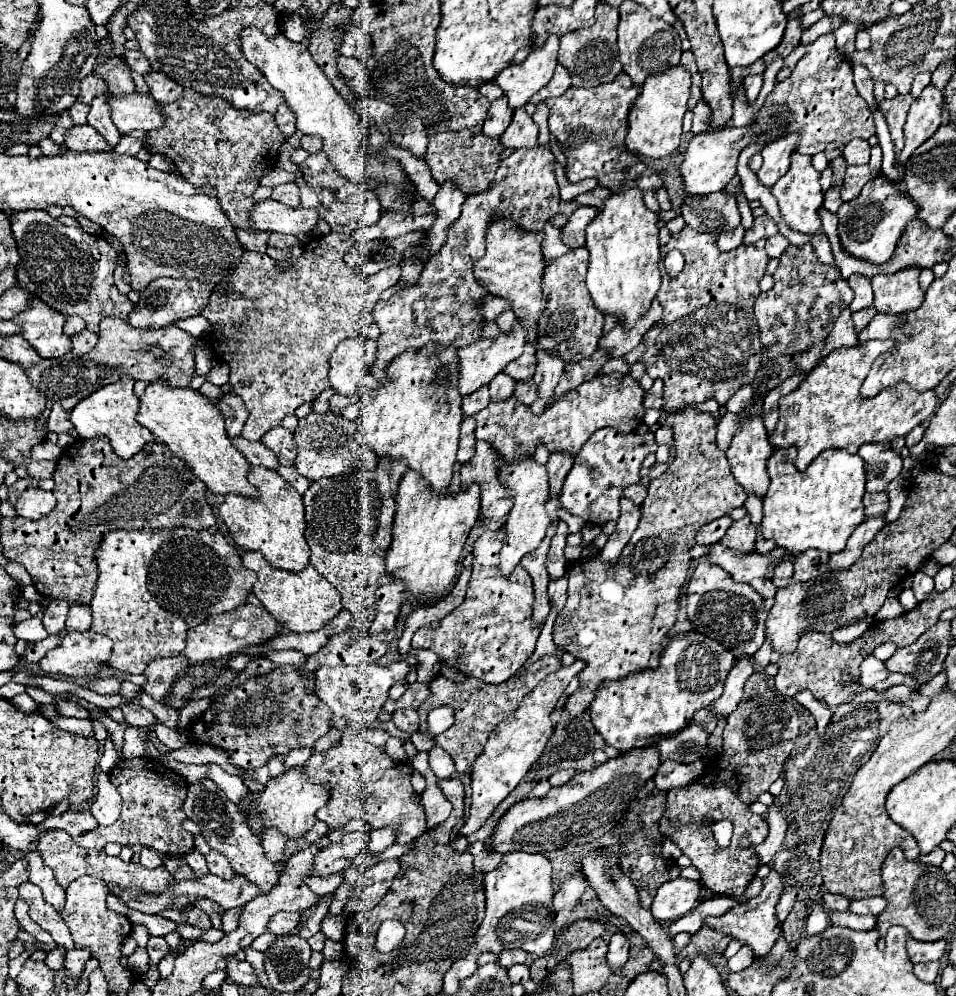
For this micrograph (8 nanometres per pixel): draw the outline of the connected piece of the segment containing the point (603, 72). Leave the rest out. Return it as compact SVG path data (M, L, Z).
M602 12L602 16L596 16L596 24L592 28L576 30L570 36L560 38L558 62L560 64L564 62L564 66L570 70L572 86L598 86L600 82L614 80L622 72L622 64L618 62L618 50L616 50L616 26L618 26L618 16Z

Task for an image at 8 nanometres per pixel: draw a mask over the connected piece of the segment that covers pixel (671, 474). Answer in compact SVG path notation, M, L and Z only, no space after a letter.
M684 410L676 414L662 414L658 424L670 426L676 438L676 460L670 468L656 480L650 480L646 500L642 502L642 518L640 526L634 530L630 542L624 546L616 565L602 562L598 554L589 561L578 566L578 562L568 568L568 602L562 612L558 612L556 626L554 626L554 642L562 646L566 652L576 656L578 660L586 662L586 668L578 674L580 678L580 692L568 696L564 710L574 718L584 712L592 700L594 692L604 680L620 680L628 674L656 668L658 656L664 648L660 644L666 638L666 632L676 622L678 610L678 596L682 584L688 580L688 566L690 556L688 550L694 546L694 532L724 514L732 508L738 508L746 500L746 490L734 482L726 454L716 446L716 418L712 414Z

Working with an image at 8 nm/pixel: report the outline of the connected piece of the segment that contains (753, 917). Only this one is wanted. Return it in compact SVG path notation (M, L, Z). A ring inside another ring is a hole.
M772 868L770 874L762 880L762 884L764 884L764 888L762 888L762 892L760 892L756 898L746 900L746 902L742 902L742 904L736 904L734 908L730 908L726 914L722 914L722 916L718 916L718 918L706 918L706 920L704 920L704 924L710 926L710 928L714 928L716 932L728 934L728 936L732 936L734 940L750 946L758 958L764 956L764 954L768 954L768 950L774 946L776 938L778 938L780 932L782 932L782 930L780 930L780 922L776 920L776 910L774 910L780 894L782 894L782 890L784 890L782 876Z

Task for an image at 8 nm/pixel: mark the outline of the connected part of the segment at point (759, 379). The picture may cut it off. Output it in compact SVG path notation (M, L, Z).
M810 244L788 246L788 250L784 250L780 266L774 272L774 286L768 292L762 292L754 302L754 316L764 346L762 364L752 382L754 406L762 402L772 386L780 386L792 370L804 370L804 374L808 374L816 366L820 350L824 348L824 336L830 334L842 308L850 306L852 298L854 292L840 276L838 268L818 262Z

